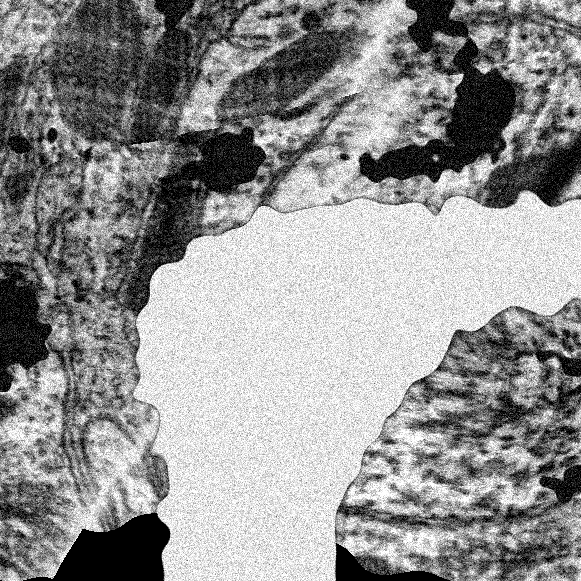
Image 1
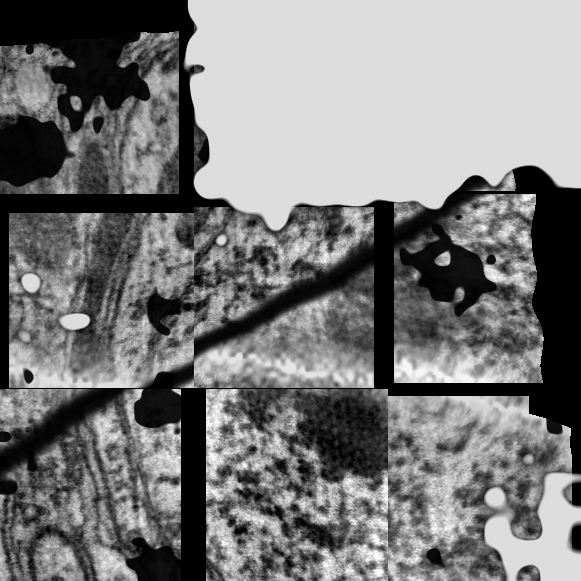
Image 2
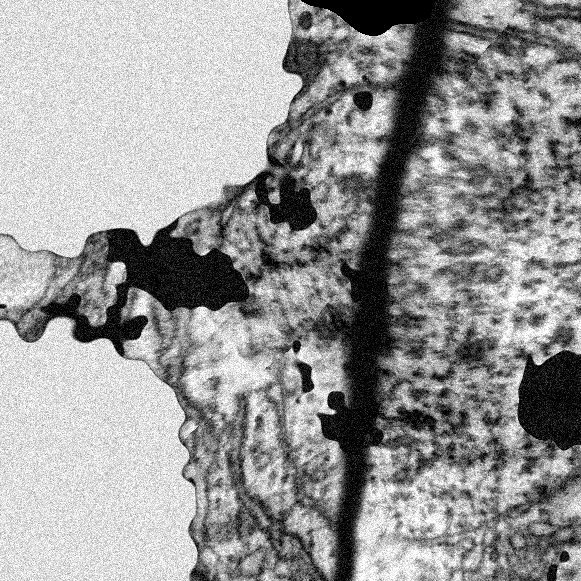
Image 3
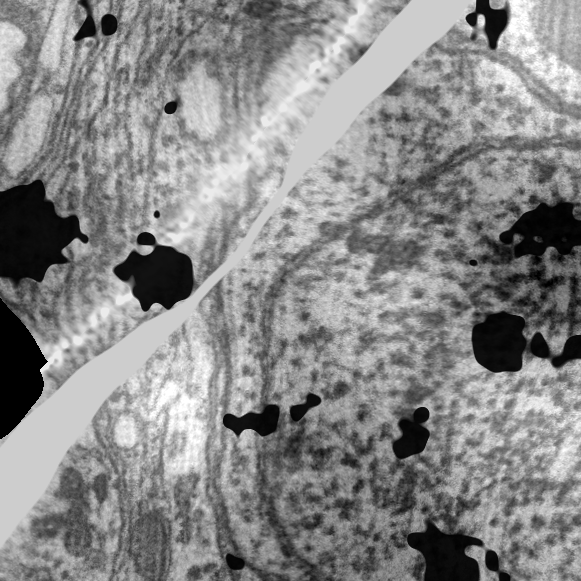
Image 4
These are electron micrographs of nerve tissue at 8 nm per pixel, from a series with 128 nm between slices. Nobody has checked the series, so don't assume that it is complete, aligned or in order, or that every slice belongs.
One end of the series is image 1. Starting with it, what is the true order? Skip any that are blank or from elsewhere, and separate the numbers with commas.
1, 2, 3, 4

